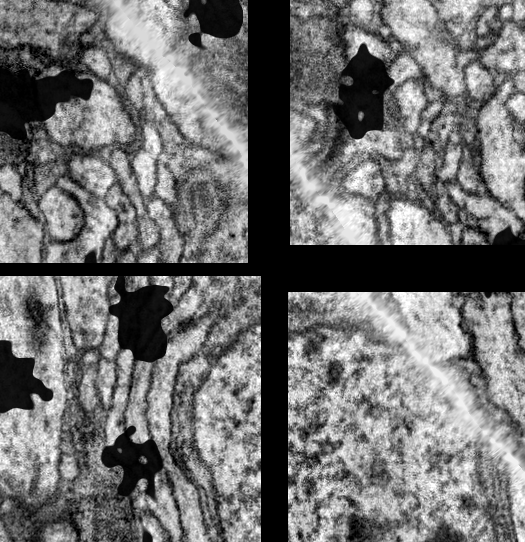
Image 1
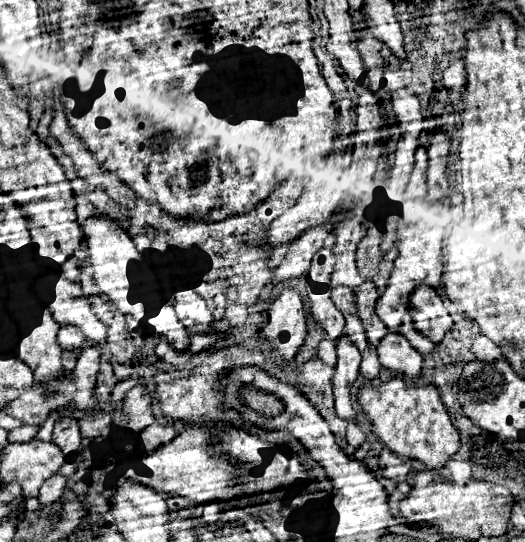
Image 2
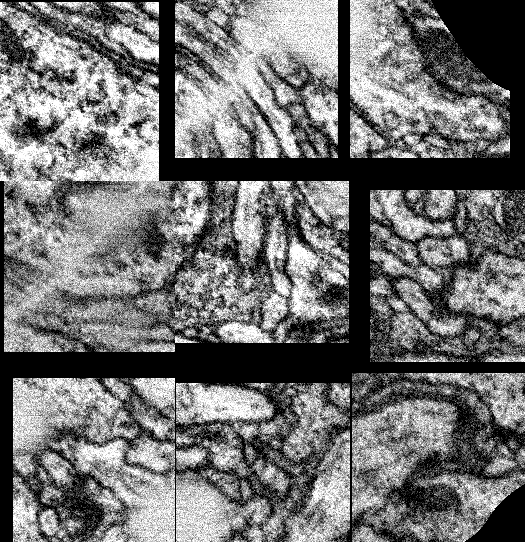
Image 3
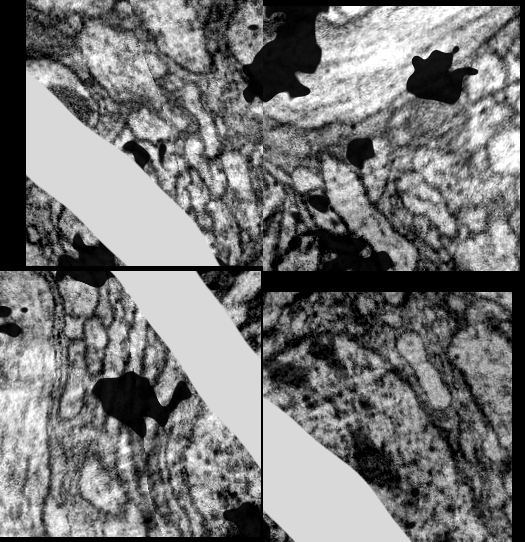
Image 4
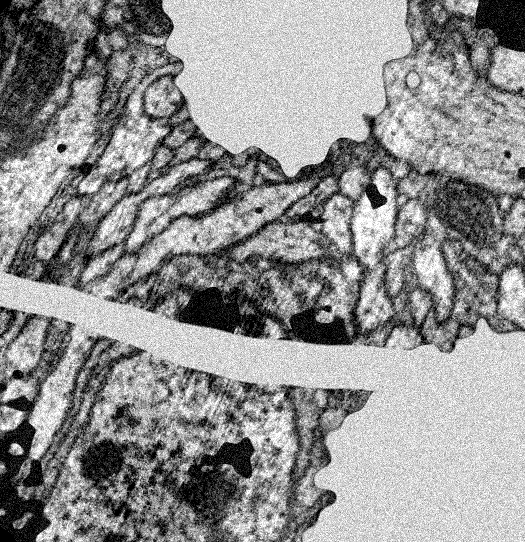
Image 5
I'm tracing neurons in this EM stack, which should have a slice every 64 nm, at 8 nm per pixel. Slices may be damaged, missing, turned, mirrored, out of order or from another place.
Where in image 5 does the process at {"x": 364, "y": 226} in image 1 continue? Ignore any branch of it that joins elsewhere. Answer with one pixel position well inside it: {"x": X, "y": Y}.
{"x": 335, "y": 215}

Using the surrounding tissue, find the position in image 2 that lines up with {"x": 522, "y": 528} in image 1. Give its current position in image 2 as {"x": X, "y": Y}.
{"x": 34, "y": 24}

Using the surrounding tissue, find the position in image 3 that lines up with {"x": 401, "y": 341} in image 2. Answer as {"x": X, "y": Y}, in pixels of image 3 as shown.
{"x": 430, "y": 238}

